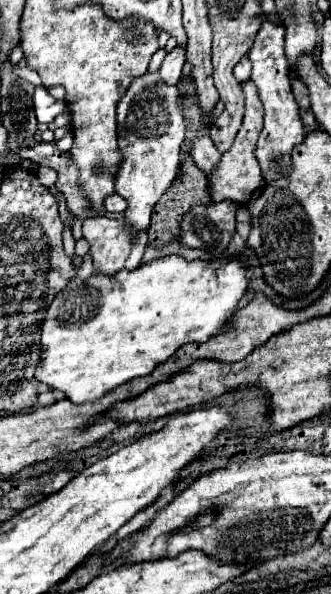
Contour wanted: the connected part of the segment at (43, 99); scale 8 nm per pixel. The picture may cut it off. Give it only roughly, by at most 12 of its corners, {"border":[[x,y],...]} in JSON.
{"border":[[44,86],[34,90],[38,122],[52,122],[64,110]]}

